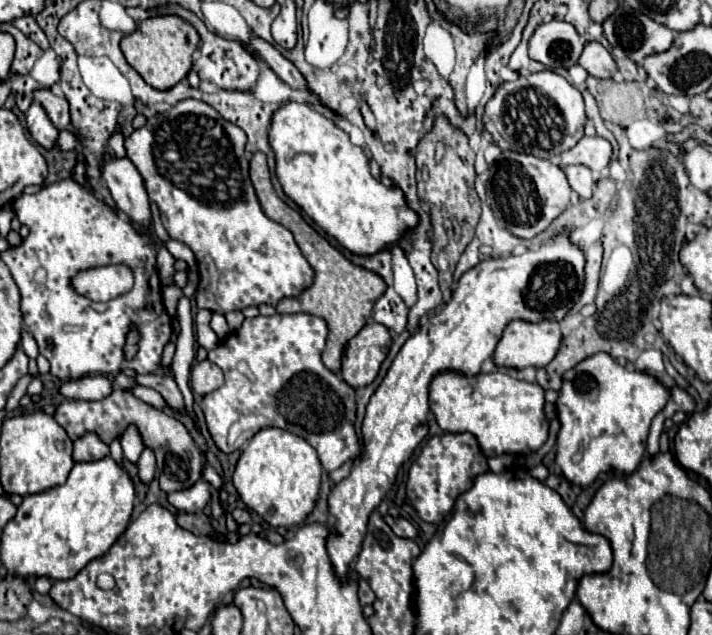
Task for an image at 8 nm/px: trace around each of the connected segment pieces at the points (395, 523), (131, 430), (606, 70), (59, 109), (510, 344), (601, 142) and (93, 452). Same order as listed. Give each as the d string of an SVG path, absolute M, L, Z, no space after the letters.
M389 518L389 526L393 528L393 532L399 536L399 538L415 538L417 536L417 530L413 528L413 524L405 518Z
M129 424L125 428L125 432L121 434L121 446L123 446L123 454L129 462L137 462L141 452L143 452L143 438L139 434L139 428L135 424Z
M599 42L585 44L585 48L579 56L579 64L595 78L613 78L613 74L617 72L615 60Z
M39 90L35 92L35 100L41 102L41 106L45 108L49 120L53 122L53 126L57 130L69 130L73 134L77 134L75 126L71 124L71 114L69 114L69 104L65 98L55 96L51 90Z
M513 320L507 324L497 348L495 348L495 366L499 368L545 368L557 354L561 346L561 328L555 320L541 320L541 322L525 322Z
M583 136L571 150L561 154L561 166L569 164L585 164L593 172L601 172L607 168L613 154L613 146L609 140L601 136Z
M87 432L73 442L73 460L75 462L99 460L99 456L107 456L107 454L109 454L109 446L95 432Z

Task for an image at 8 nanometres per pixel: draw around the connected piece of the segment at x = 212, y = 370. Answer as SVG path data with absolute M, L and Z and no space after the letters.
M209 360L197 362L191 370L191 388L195 394L203 396L207 392L213 392L223 384L223 372L219 366L211 364Z

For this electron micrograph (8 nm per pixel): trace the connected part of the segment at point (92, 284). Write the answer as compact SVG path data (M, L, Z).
M125 264L97 266L77 272L71 278L71 286L77 294L89 300L109 302L133 288L133 272Z

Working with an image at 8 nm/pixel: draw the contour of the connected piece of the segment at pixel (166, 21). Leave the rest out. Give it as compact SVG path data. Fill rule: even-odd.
M165 14L165 16L153 16L141 20L135 32L123 36L121 50L127 62L143 76L147 84L165 90L175 86L179 80L187 76L193 64L193 52L197 44L199 44L199 34L189 22L185 22L177 14Z

